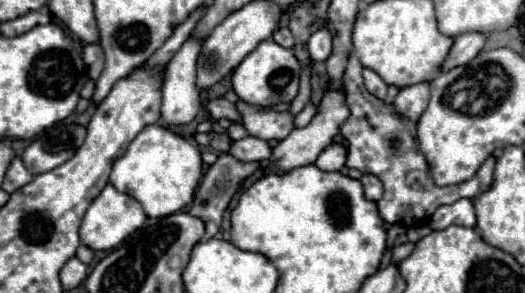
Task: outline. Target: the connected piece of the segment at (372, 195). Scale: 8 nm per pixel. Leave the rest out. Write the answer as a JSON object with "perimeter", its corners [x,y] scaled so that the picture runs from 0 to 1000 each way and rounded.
{"perimeter":[[[691,597],[688,604],[688,631],[691,631],[691,659],[695,659],[695,679],[703,686],[722,686],[726,666],[730,666],[730,631],[718,604],[710,597]]]}

